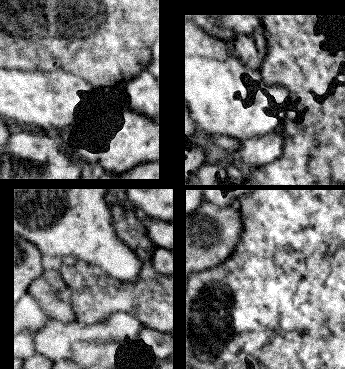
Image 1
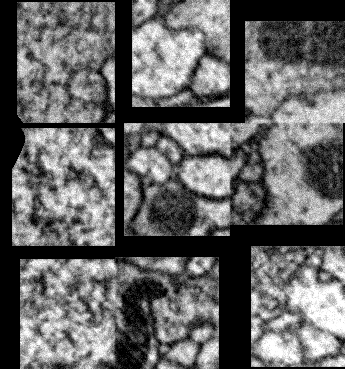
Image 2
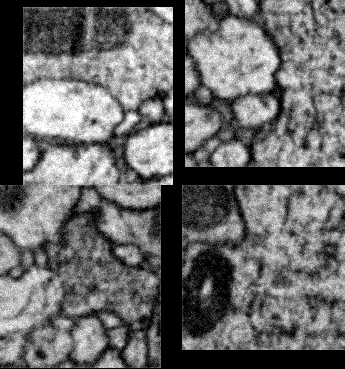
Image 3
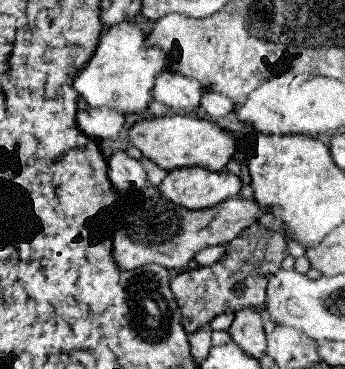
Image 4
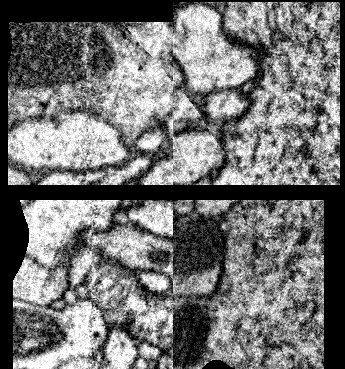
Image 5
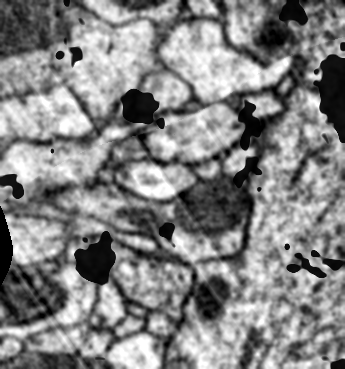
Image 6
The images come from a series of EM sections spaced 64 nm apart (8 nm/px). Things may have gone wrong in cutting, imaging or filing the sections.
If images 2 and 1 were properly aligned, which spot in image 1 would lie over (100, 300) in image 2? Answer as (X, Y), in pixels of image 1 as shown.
(290, 296)

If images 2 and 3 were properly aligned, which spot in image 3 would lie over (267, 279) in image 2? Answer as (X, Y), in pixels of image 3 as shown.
(71, 277)

